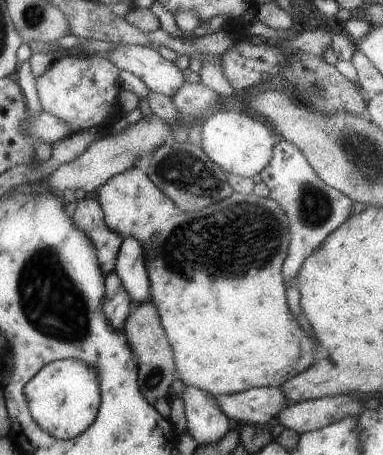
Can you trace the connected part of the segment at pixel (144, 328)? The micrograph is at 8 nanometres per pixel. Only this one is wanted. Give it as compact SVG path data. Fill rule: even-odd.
M144 300L144 302L133 306L126 322L124 322L123 330L134 356L138 360L138 384L142 396L146 398L146 402L150 402L154 406L158 398L168 396L168 390L170 390L172 382L177 379L174 352L172 352L172 346L168 342L168 336L166 336L160 322L160 314L154 308L154 304L150 300Z

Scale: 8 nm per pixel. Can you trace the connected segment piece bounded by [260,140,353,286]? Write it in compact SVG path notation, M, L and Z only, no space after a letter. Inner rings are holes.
M280 140L274 145L270 164L260 172L262 183L269 188L270 200L277 202L288 216L290 250L282 265L282 278L288 286L296 279L304 260L312 254L328 234L332 234L351 215L353 200L328 186L310 166L302 151L291 142Z

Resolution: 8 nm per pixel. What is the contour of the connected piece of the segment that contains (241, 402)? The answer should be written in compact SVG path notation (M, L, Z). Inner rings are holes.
M280 386L253 388L231 395L215 396L218 408L228 416L233 425L266 424L292 406Z

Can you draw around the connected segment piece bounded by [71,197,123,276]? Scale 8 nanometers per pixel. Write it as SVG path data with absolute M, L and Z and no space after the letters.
M87 197L80 199L71 218L72 222L84 231L97 248L98 262L104 276L112 273L112 270L116 268L123 238L106 226L104 212L99 201Z

